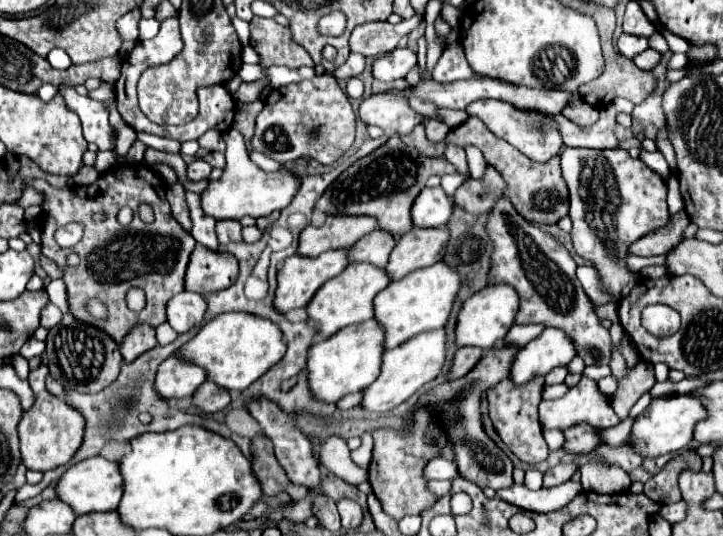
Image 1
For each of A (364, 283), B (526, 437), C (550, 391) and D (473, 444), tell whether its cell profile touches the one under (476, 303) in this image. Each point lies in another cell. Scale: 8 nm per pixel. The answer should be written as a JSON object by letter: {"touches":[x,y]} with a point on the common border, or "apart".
{"A":"apart","B":"apart","C":"apart","D":{"touches":[493,346]}}

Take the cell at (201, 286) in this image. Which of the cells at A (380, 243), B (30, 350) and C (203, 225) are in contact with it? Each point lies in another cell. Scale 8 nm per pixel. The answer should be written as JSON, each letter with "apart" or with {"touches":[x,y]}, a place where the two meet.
{"A":"apart","B":"apart","C":{"touches":[206,246]}}

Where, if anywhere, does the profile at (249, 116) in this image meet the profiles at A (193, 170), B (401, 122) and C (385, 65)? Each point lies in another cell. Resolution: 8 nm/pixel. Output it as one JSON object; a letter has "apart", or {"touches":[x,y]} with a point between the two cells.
{"A":"apart","B":"apart","C":"apart"}

